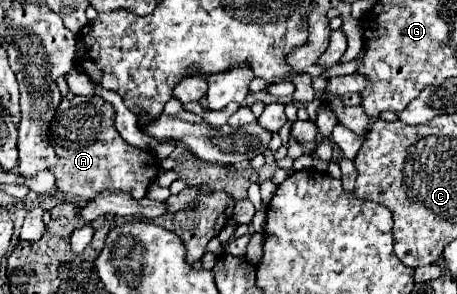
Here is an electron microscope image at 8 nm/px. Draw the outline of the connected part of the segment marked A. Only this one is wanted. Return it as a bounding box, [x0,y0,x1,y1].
[49,95,161,201]

